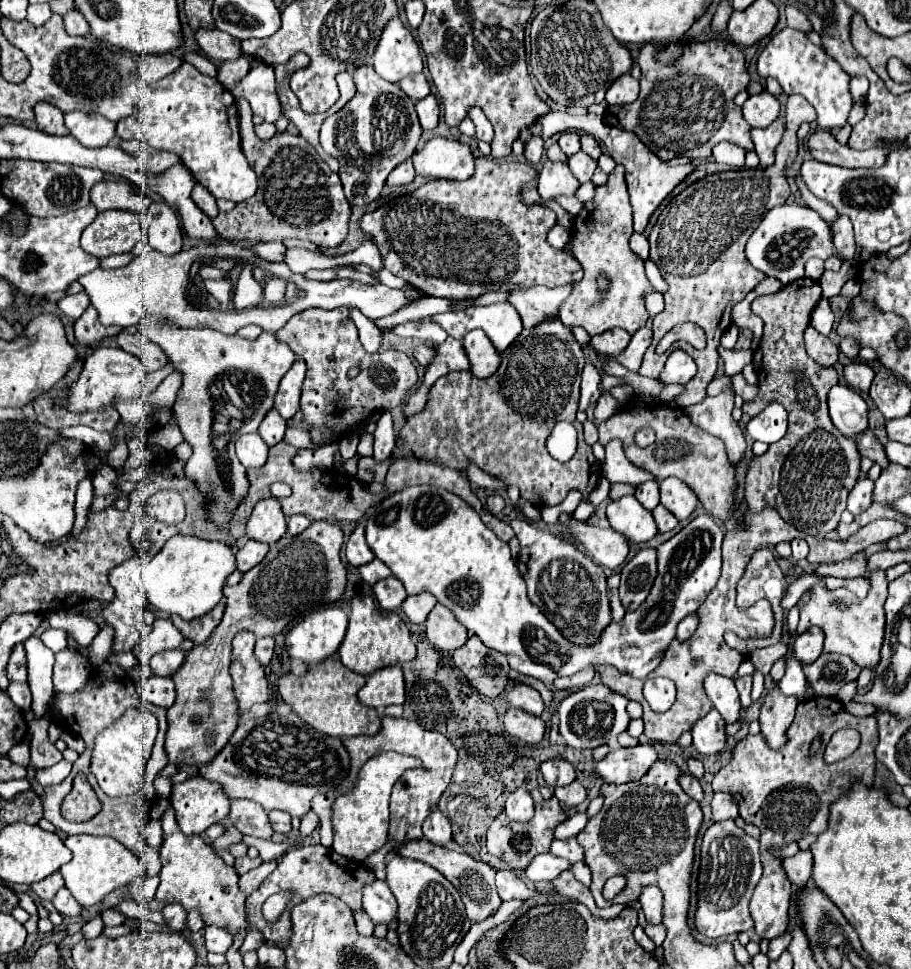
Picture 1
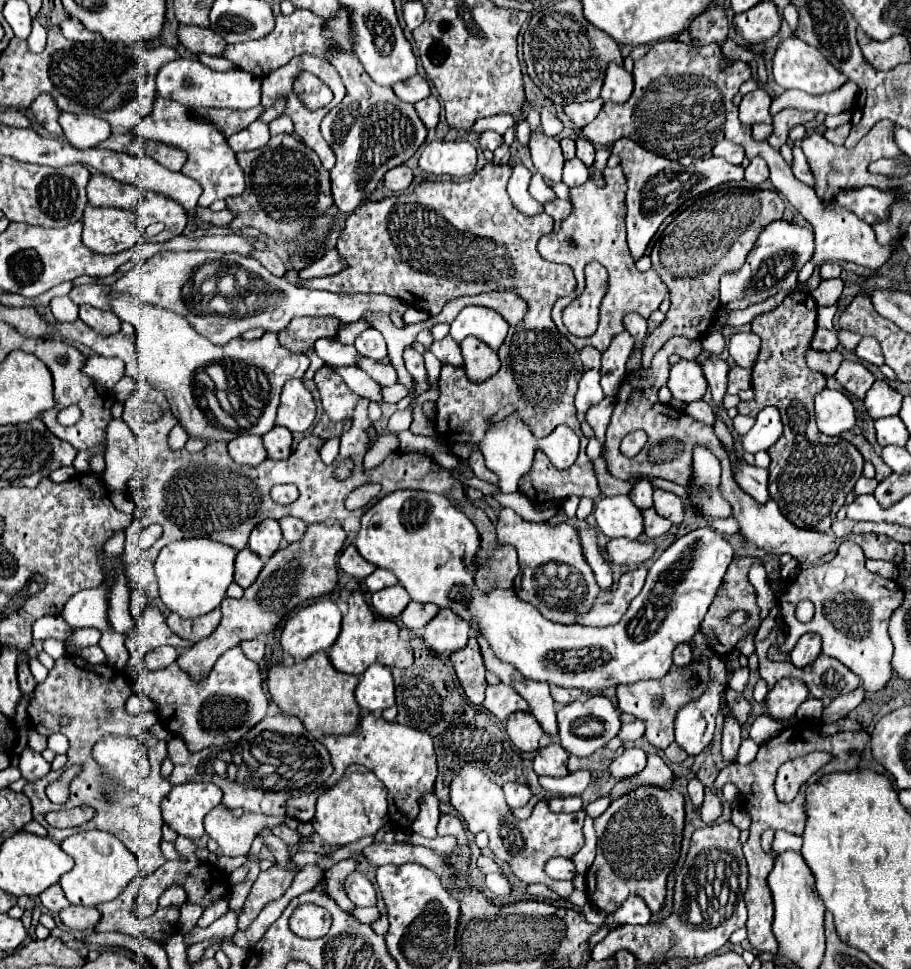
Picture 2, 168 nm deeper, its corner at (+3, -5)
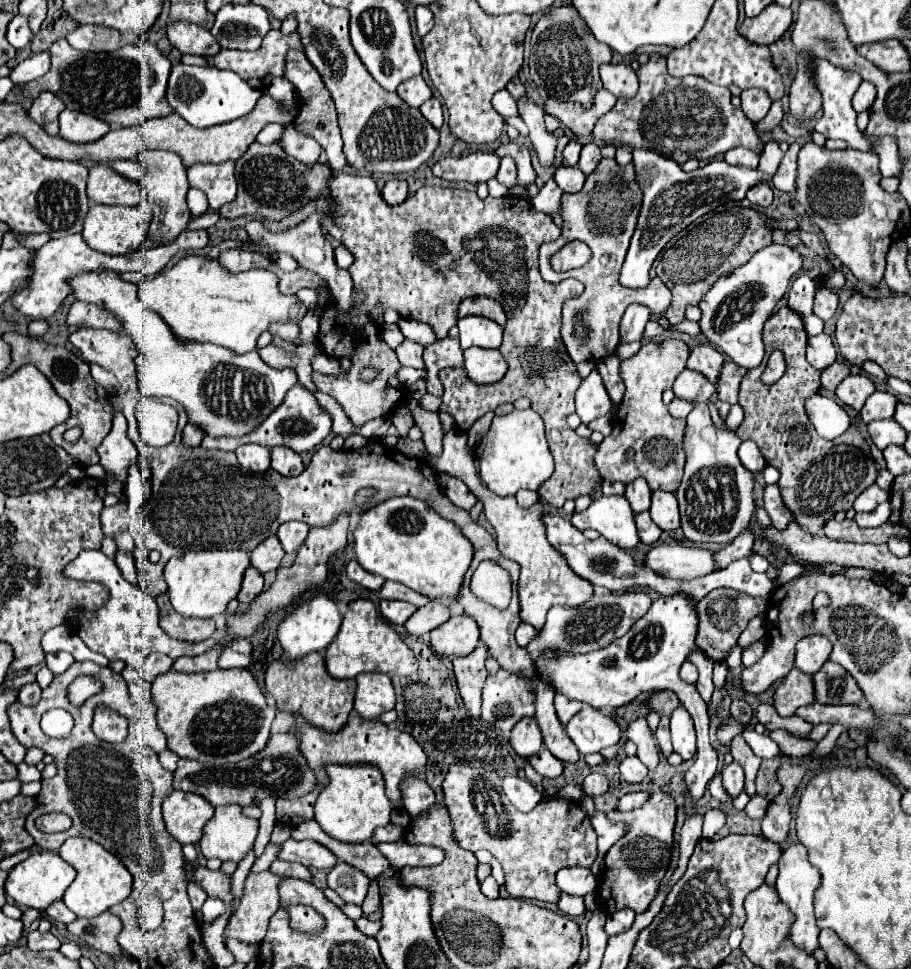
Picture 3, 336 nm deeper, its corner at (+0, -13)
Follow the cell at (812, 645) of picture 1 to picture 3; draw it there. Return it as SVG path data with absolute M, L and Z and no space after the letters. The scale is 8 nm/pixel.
M806 636L796 644L796 668L806 674L816 674L828 660L832 644L824 636Z

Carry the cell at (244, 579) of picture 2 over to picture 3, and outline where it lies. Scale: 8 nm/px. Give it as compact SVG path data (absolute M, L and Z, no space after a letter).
M248 566L248 572L244 572L244 580L242 580L242 590L238 594L238 602L240 604L250 604L262 590L264 590L262 574L256 572L256 568Z

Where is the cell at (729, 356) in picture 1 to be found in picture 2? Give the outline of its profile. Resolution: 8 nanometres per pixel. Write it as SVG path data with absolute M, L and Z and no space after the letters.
M711 332L709 336L703 338L703 350L711 352L711 354L719 354L723 348L725 348L725 342L723 342L721 332Z

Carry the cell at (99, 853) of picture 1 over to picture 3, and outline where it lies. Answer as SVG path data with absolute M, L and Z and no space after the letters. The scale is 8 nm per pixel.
M68 838L64 846L60 846L60 856L78 872L76 880L68 886L64 894L64 904L80 918L92 918L96 914L106 912L108 908L120 904L124 898L128 898L132 890L132 874L112 856L108 850L104 850L100 844L88 838Z

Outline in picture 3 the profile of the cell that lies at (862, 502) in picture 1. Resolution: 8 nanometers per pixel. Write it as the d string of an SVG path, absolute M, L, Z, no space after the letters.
M884 502L884 504L880 504L880 506L878 506L876 510L872 510L872 512L856 514L854 520L856 520L856 524L858 524L860 528L876 528L876 526L884 524L888 516L890 516L890 504Z

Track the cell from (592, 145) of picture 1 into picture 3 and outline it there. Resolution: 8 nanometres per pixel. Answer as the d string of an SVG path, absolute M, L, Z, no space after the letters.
M588 142L588 144L582 146L582 154L580 154L580 162L578 162L578 166L580 166L580 170L582 170L584 174L590 174L590 172L598 166L600 160L602 160L602 156L600 156L600 148L598 148L598 144Z

